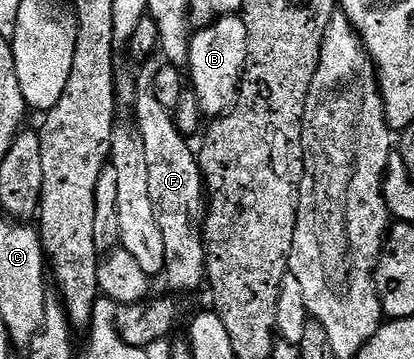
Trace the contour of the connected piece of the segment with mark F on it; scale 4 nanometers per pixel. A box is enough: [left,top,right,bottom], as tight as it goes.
[135,59,208,294]

